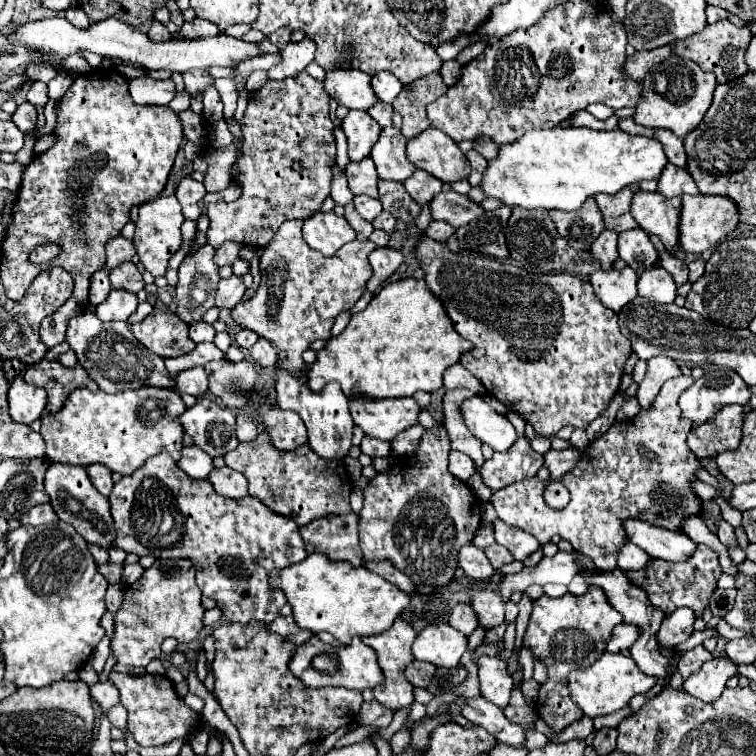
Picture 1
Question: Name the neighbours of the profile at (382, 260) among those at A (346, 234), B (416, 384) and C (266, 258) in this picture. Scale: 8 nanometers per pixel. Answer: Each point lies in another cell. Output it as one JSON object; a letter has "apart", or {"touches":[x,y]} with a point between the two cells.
{"A":"apart","B":{"touches":[382,286]},"C":{"touches":[371,268]}}

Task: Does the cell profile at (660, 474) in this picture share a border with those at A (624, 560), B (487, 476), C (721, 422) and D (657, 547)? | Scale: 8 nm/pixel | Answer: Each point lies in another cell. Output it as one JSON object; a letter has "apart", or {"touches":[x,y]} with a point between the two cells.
{"A":{"touches":[617,553]},"B":{"touches":[514,482]},"C":{"touches":[687,444]},"D":{"touches":[647,522]}}

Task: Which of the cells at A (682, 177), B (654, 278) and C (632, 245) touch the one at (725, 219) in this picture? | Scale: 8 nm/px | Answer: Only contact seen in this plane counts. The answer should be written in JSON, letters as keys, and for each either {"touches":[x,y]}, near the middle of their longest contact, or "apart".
{"A":{"touches":[690,194]},"B":"apart","C":"apart"}

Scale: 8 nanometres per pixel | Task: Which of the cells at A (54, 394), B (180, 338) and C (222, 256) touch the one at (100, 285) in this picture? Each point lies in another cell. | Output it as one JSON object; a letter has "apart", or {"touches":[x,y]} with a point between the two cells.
{"A":"apart","B":"apart","C":"apart"}

